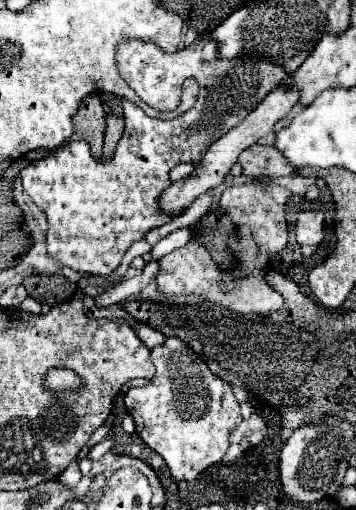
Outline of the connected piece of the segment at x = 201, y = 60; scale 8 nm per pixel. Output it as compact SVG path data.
M202 35L194 45L172 54L154 47L154 43L126 39L118 47L118 71L122 71L136 95L158 111L176 109L186 77L198 81L200 95L192 109L170 121L152 119L138 105L124 99L126 127L110 159L98 161L90 155L86 143L72 141L20 171L24 191L48 217L48 255L88 275L110 275L134 241L144 239L150 229L168 223L170 217L158 211L158 195L170 185L170 169L178 163L198 165L206 149L254 111L286 77L282 67L250 59L250 55L238 55L236 61L220 61L210 35Z

